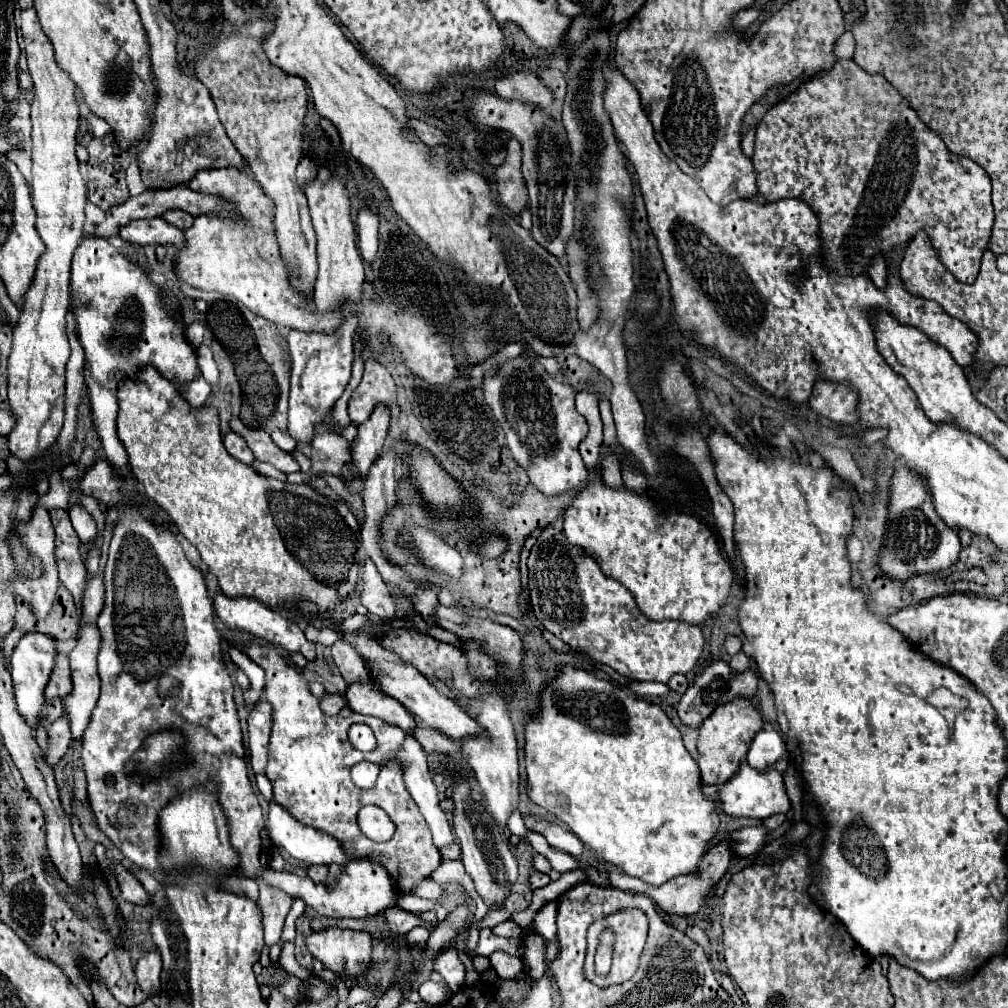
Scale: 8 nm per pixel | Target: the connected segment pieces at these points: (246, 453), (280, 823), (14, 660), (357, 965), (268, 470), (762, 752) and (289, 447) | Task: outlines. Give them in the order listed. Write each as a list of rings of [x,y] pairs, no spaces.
[[[228,432],[228,434],[224,436],[224,446],[226,446],[228,454],[234,456],[236,460],[240,460],[242,464],[252,464],[252,462],[254,462],[254,456],[252,456],[250,448],[246,446],[244,438],[238,436],[236,432]]]
[[[274,798],[268,802],[268,824],[266,824],[266,828],[268,828],[268,836],[272,838],[272,842],[274,842],[278,848],[286,850],[292,858],[302,860],[302,862],[306,862],[308,866],[312,866],[312,864],[326,864],[326,866],[328,866],[328,864],[332,864],[332,862],[344,866],[344,864],[348,864],[348,860],[350,860],[350,858],[344,854],[342,846],[340,846],[332,836],[326,836],[324,832],[314,830],[314,828],[310,828],[310,826],[298,824],[298,820],[294,820],[294,818],[290,816],[290,812],[286,812],[286,808],[282,808],[282,804],[278,804]]]
[[[24,634],[18,642],[18,646],[12,652],[10,658],[10,674],[12,674],[12,682],[14,682],[14,694],[16,694],[16,706],[18,712],[22,714],[22,718],[26,720],[26,724],[30,724],[32,732],[38,730],[42,718],[44,718],[44,708],[46,708],[46,700],[44,700],[44,690],[46,690],[46,682],[50,680],[50,672],[54,668],[54,660],[56,660],[56,640],[48,634]]]
[[[332,924],[326,930],[308,936],[306,944],[308,944],[310,954],[316,960],[320,960],[328,970],[332,970],[334,974],[338,974],[340,978],[344,978],[346,982],[350,982],[354,986],[364,984],[364,978],[370,974],[370,968],[372,968],[372,936],[368,932],[342,928],[338,924]]]
[[[254,462],[252,468],[254,468],[258,474],[268,476],[268,478],[276,478],[276,480],[284,480],[284,478],[286,478],[280,470],[276,470],[274,466],[270,466],[270,464],[266,464],[266,462]]]
[[[760,730],[748,750],[748,764],[756,770],[766,770],[786,756],[786,742],[776,730]]]
[[[274,430],[274,432],[272,432],[272,440],[274,440],[274,444],[276,444],[278,448],[282,448],[284,452],[292,452],[292,450],[296,448],[296,442],[288,436],[286,430]]]

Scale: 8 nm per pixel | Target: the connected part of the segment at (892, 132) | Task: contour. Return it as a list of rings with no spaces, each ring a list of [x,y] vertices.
[[[838,60],[830,72],[826,72],[824,76],[818,76],[816,80],[810,80],[798,92],[788,96],[786,100],[774,104],[766,112],[766,116],[760,120],[760,124],[756,126],[752,162],[754,162],[754,170],[756,170],[758,194],[766,202],[778,202],[784,198],[800,198],[804,204],[808,204],[816,212],[816,218],[820,222],[820,240],[822,240],[822,254],[820,254],[822,268],[826,268],[838,276],[858,276],[858,274],[868,276],[868,266],[874,256],[892,252],[894,248],[902,248],[904,244],[908,244],[912,240],[912,236],[916,236],[922,230],[928,234],[932,248],[936,248],[940,262],[946,266],[946,270],[952,272],[952,276],[958,282],[970,284],[976,280],[976,274],[980,268],[980,258],[982,258],[982,252],[990,244],[990,232],[994,226],[994,206],[992,206],[992,196],[990,196],[992,188],[990,188],[988,174],[974,160],[958,158],[958,156],[950,154],[946,150],[944,142],[918,120],[914,110],[910,110],[908,102],[904,98],[900,98],[900,94],[888,84],[888,80],[884,76],[864,72],[854,60]]]

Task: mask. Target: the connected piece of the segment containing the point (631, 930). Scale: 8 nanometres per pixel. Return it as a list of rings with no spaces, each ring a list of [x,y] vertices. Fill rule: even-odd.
[[[628,908],[628,910],[618,910],[616,914],[608,914],[596,922],[592,922],[592,926],[588,928],[588,954],[586,954],[586,964],[584,964],[584,972],[586,972],[586,978],[590,978],[594,984],[598,986],[612,986],[612,984],[618,984],[618,982],[624,982],[632,976],[632,972],[636,970],[636,964],[638,964],[638,958],[640,958],[640,952],[644,948],[644,942],[646,942],[646,934],[648,934],[648,918],[642,910],[636,910],[636,908]],[[604,928],[612,928],[614,934],[616,934],[616,944],[614,944],[614,958],[612,958],[612,968],[606,976],[600,976],[596,974],[596,968],[594,968],[594,952],[596,952],[596,936],[604,930]]]

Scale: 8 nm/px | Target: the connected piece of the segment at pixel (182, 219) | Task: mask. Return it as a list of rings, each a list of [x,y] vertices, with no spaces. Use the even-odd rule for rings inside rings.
[[[168,210],[168,212],[162,214],[162,218],[164,218],[168,224],[174,224],[174,226],[180,228],[180,230],[190,228],[192,222],[194,222],[194,216],[192,216],[192,214],[186,214],[186,212],[182,212],[182,210]]]

